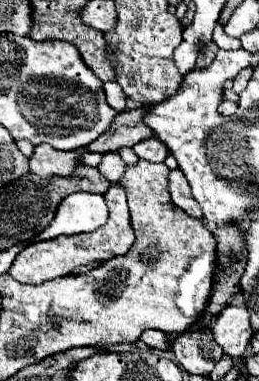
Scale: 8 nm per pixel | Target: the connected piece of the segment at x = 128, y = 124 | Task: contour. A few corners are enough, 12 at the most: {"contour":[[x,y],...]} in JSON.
{"contour":[[148,107],[118,113],[94,153],[134,147],[154,131],[142,123]]}

